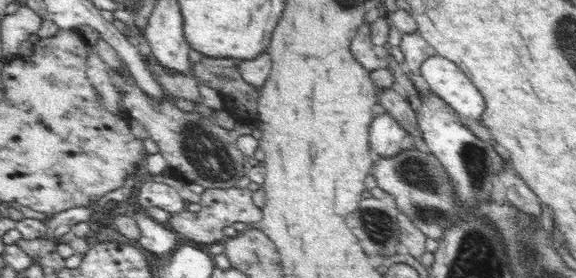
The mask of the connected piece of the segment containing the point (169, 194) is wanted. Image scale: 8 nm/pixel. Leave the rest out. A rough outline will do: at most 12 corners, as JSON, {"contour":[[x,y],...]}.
{"contour":[[142,180],[137,199],[171,214],[184,211],[174,187]]}

